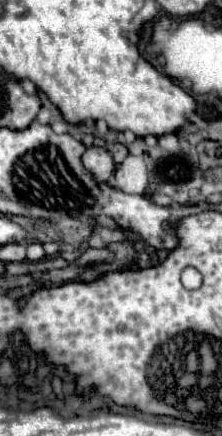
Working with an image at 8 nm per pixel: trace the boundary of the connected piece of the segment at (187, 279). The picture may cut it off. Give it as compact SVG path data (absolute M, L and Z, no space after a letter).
M191 268L185 269L181 275L181 282L187 289L199 289L201 287L201 275Z

